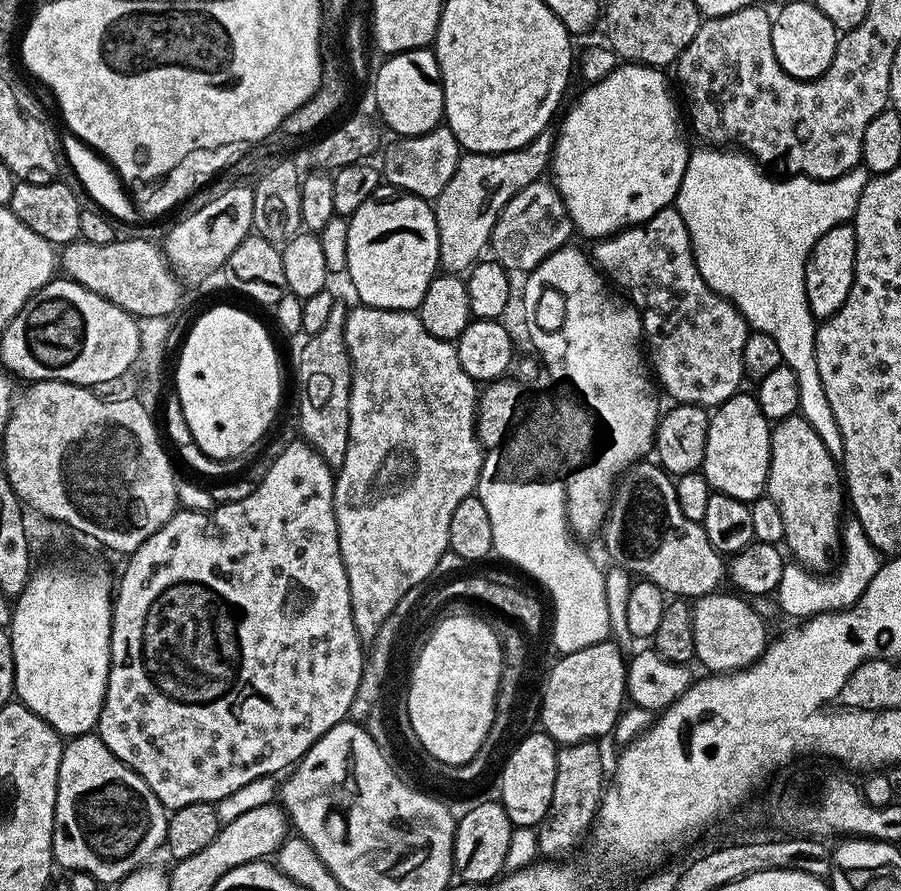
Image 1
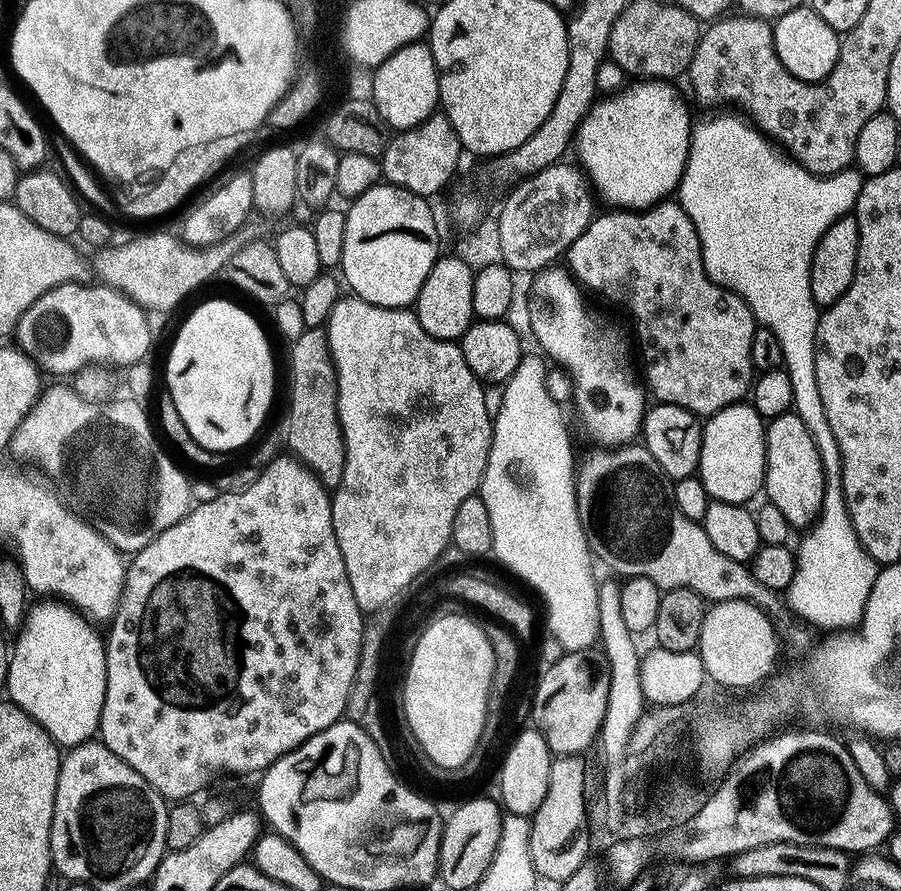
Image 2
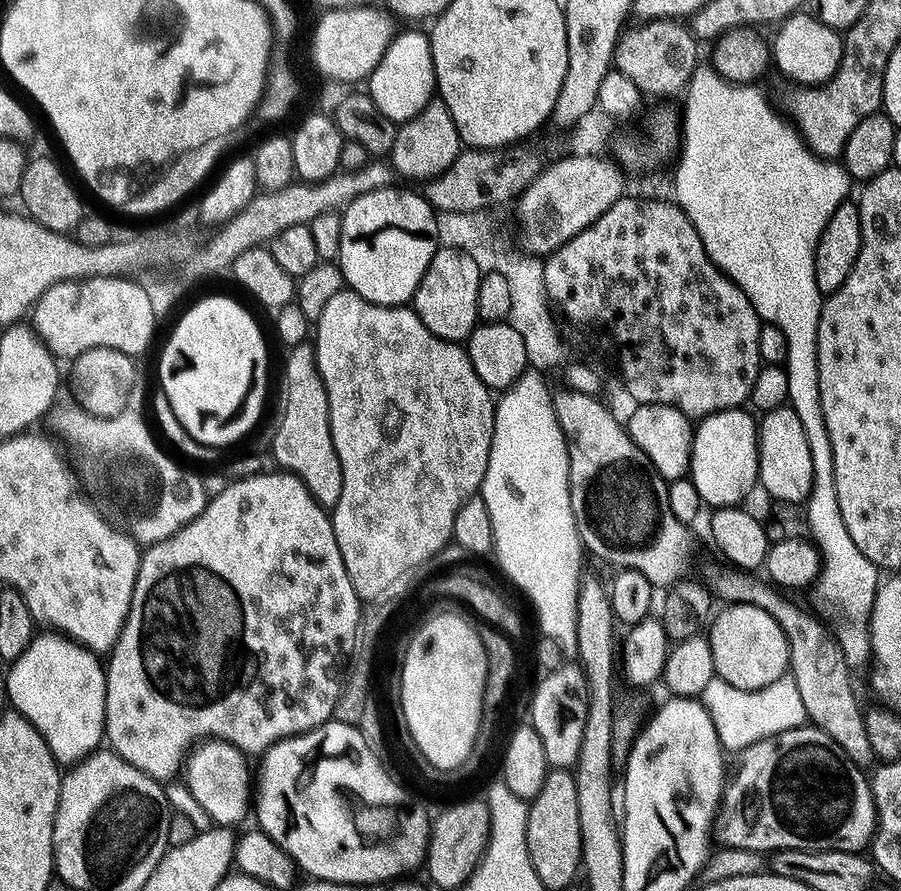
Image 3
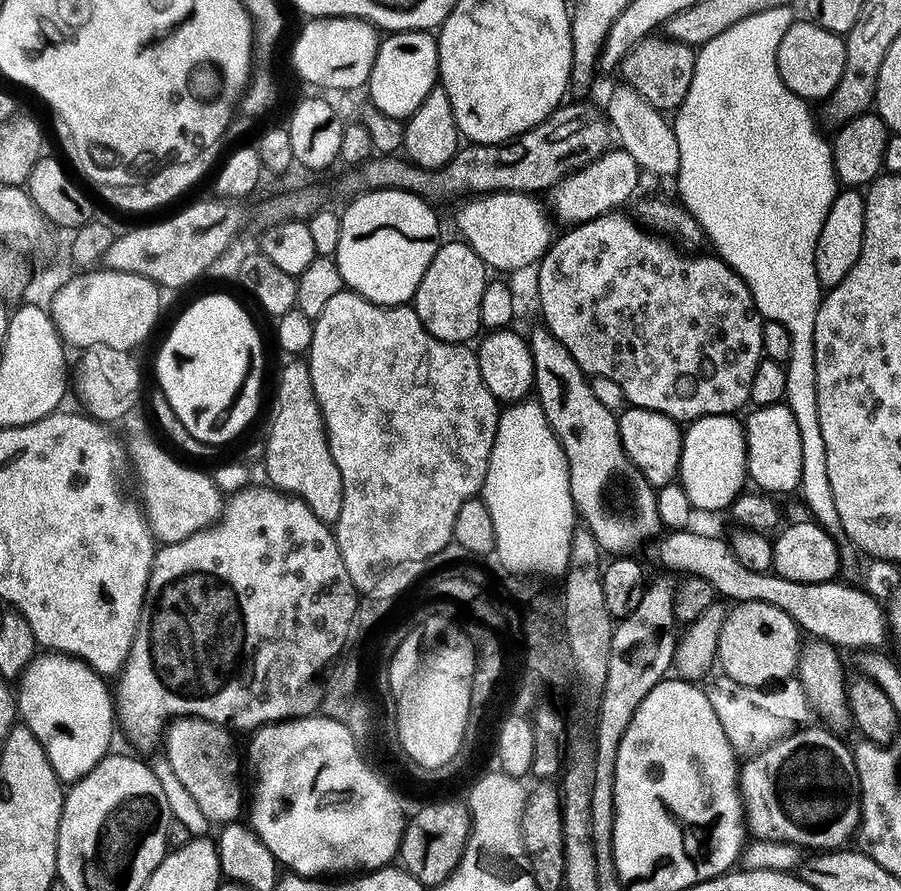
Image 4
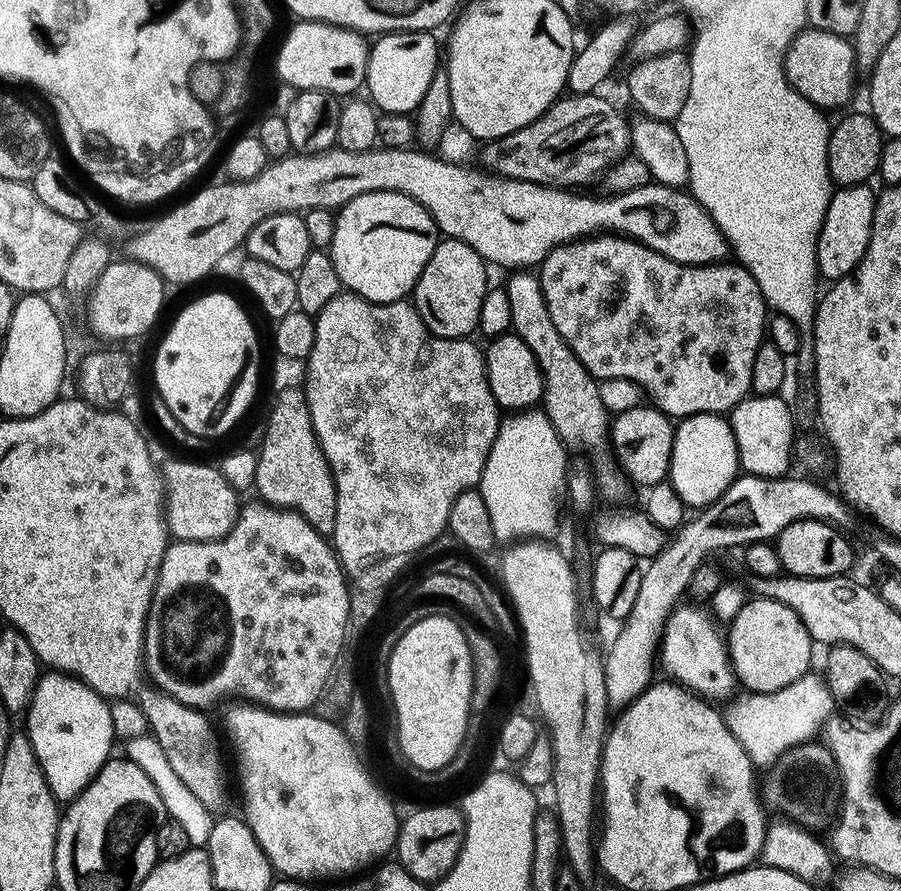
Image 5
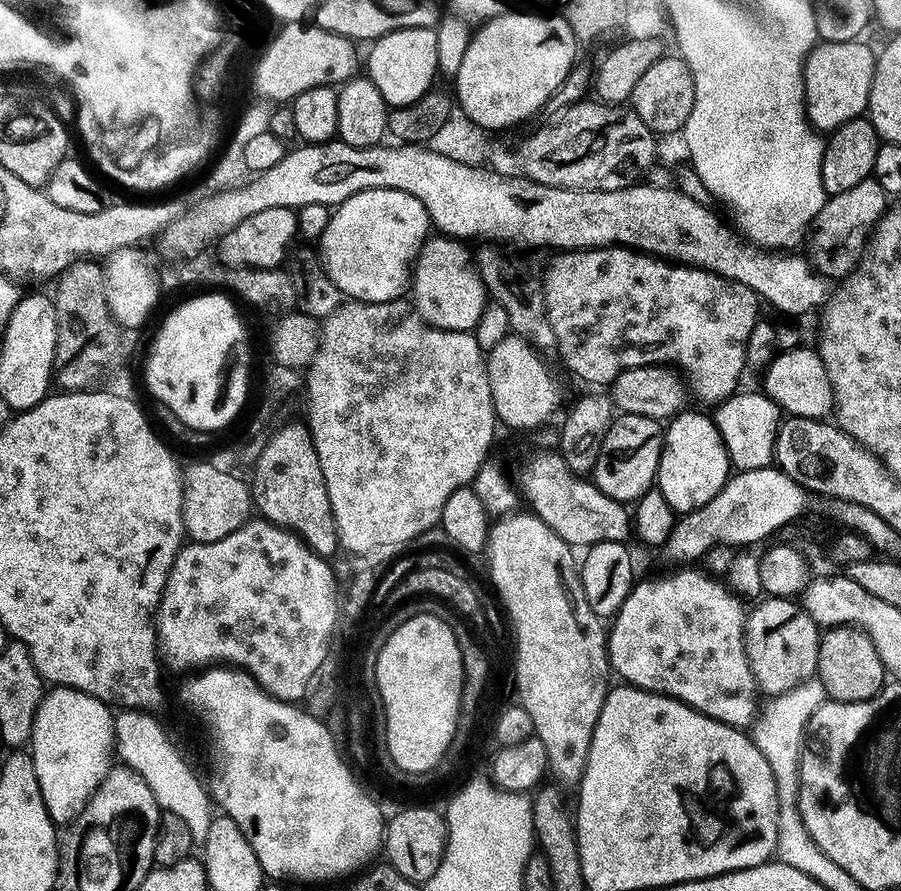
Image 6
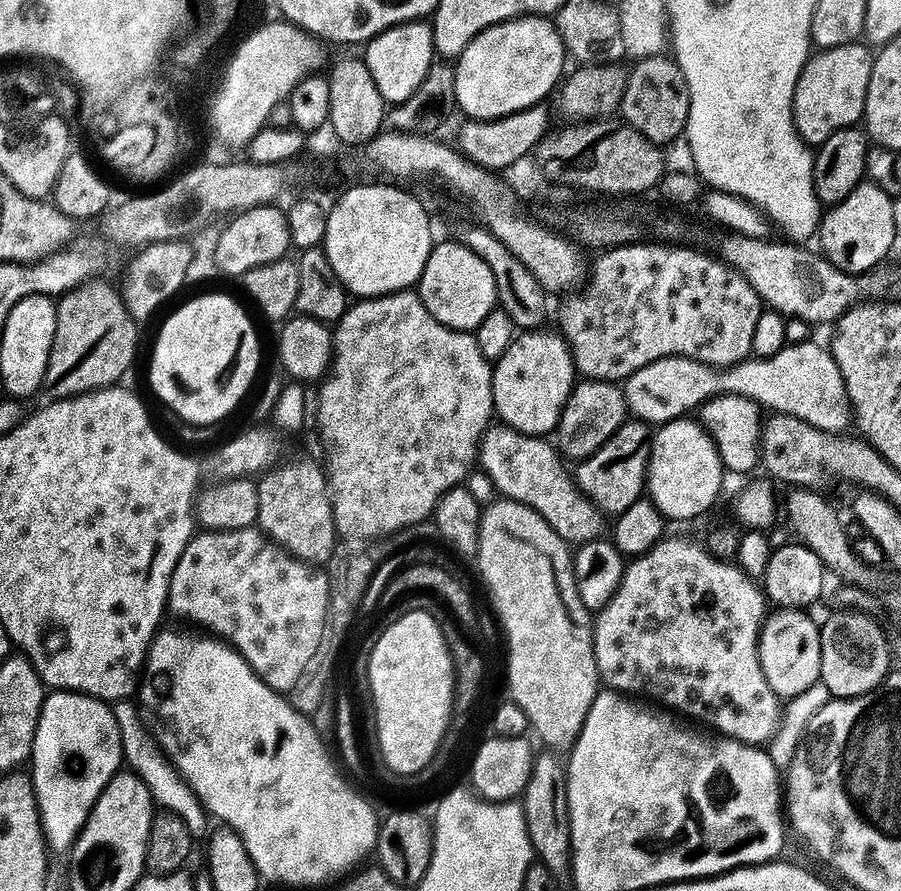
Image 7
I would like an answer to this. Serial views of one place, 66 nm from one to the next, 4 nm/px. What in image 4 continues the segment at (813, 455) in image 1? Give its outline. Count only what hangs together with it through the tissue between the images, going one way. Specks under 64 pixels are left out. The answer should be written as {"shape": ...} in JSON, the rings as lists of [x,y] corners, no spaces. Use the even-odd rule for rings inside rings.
{"shape":[[[784,402],[765,408],[753,407],[751,411],[748,420],[743,421],[748,480],[768,494],[795,493],[802,478],[802,438],[798,434],[798,422],[794,414]]]}

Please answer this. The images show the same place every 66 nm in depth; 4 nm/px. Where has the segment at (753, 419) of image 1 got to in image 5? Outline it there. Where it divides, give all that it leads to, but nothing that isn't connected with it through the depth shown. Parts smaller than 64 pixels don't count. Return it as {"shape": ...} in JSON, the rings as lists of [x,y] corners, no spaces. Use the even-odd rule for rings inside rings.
{"shape":[[[714,412],[683,417],[675,430],[668,480],[689,509],[706,508],[735,482],[741,471],[734,430],[723,415]]]}

